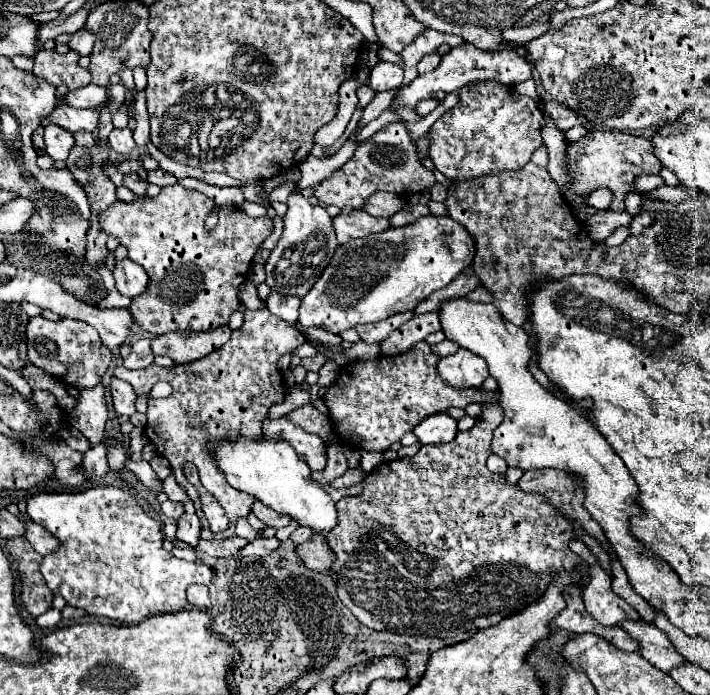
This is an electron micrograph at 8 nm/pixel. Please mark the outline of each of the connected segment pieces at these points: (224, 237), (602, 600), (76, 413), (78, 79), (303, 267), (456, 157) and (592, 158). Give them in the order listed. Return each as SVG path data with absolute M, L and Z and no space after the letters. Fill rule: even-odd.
M176 183L176 185L170 185L170 187L164 187L158 197L136 199L136 201L132 201L132 203L116 201L112 207L108 207L108 209L100 215L100 223L102 223L102 229L104 229L108 235L116 235L116 237L120 239L120 243L128 247L128 257L130 257L132 261L136 261L138 265L142 265L142 267L146 269L148 277L150 277L148 289L146 289L140 297L134 297L134 299L132 299L132 303L130 303L130 313L132 313L134 321L136 321L144 331L154 333L154 335L164 335L164 333L170 333L170 331L174 331L174 329L180 329L180 331L210 331L210 329L216 329L216 327L220 327L220 325L226 325L228 319L230 319L230 315L232 315L234 311L238 311L238 307L240 307L240 301L238 301L238 287L240 287L240 285L246 281L246 277L248 277L248 267L252 267L252 257L254 257L254 253L256 253L258 247L268 239L268 235L274 231L272 219L268 219L268 217L252 219L252 217L248 217L240 207L226 207L226 205L218 207L218 205L216 205L212 199L208 199L206 195L202 195L202 193L198 193L198 191L192 191L192 189L184 189L184 187L178 185L178 183ZM216 209L218 209L218 225L216 225L216 229L206 231L206 229L204 229L204 219L206 219L212 211L216 211Z
M573 539L570 549L590 565L590 581L582 587L586 611L606 627L618 627L624 619L638 621L640 615L610 587L608 573L598 565L597 558L579 539Z
M96 385L94 389L82 389L76 407L70 411L70 425L76 427L90 443L90 447L98 445L104 439L104 423L108 419L108 407L104 397L104 385Z
M42 49L36 53L34 75L56 87L58 105L62 105L66 93L90 83L90 69L80 67L78 59L80 55L76 51L68 51L66 55L60 55L54 49L52 51Z
M298 187L288 197L286 205L288 211L284 215L284 231L264 265L266 271L264 283L282 295L304 297L318 281L320 273L328 267L328 261L332 259L338 241L332 229L332 217L326 213L324 207L310 205L308 199L298 191Z
M478 81L458 91L458 103L430 129L428 157L448 179L476 179L498 171L522 169L542 145L542 111L530 97L498 81Z
M594 131L586 133L580 141L568 143L566 167L572 179L572 193L576 193L578 197L588 197L594 189L610 189L610 209L615 212L625 211L626 195L634 193L634 179L640 175L656 175L662 169L660 159L652 153L650 139L616 131Z

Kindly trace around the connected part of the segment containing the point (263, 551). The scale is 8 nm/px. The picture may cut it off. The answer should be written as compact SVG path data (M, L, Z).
M270 537L270 539L256 539L256 541L250 541L242 551L240 555L252 555L252 557L264 557L272 551L276 551L280 547L280 541L276 537Z

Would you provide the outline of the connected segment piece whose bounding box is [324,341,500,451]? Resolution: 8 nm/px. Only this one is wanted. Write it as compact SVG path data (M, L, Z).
M422 341L398 357L354 361L342 367L334 385L324 395L334 429L340 431L338 437L342 445L364 451L386 451L392 443L400 441L404 433L434 413L444 413L450 407L464 409L470 403L498 405L498 391L490 395L484 389L456 389L446 385L438 375L438 361L440 357Z

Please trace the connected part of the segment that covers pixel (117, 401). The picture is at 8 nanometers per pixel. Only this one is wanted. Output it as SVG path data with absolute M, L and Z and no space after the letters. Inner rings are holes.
M112 377L112 383L110 383L110 393L112 393L112 407L118 415L134 415L136 409L134 409L134 401L136 401L136 393L132 389L132 385L128 385L126 381L122 379L116 379Z

